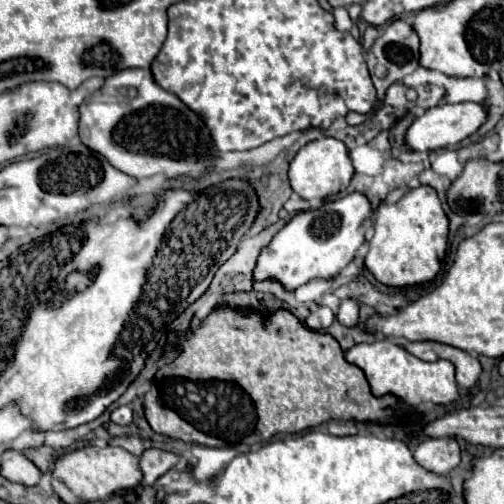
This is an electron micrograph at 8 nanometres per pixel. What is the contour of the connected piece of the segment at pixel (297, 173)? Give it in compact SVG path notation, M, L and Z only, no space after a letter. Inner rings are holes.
M319 138L313 142L307 142L297 156L291 162L289 168L289 182L291 182L291 190L295 194L299 194L303 200L325 200L329 196L337 196L339 192L343 192L349 182L353 178L353 164L351 158L347 154L347 148L341 140L337 138Z

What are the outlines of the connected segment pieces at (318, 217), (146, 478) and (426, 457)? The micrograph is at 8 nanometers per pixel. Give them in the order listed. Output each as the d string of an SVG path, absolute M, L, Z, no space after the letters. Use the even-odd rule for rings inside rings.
M361 192L327 202L317 210L299 212L277 232L271 244L263 248L255 268L255 280L277 278L287 290L295 290L317 276L333 278L355 258L355 252L365 242L365 230L371 224L373 208L369 198Z
M147 448L139 458L139 468L143 472L143 480L137 488L151 486L161 474L165 474L169 468L177 464L177 454L159 450L159 448Z
M425 438L415 444L417 464L433 474L447 474L461 462L461 448L455 438Z

